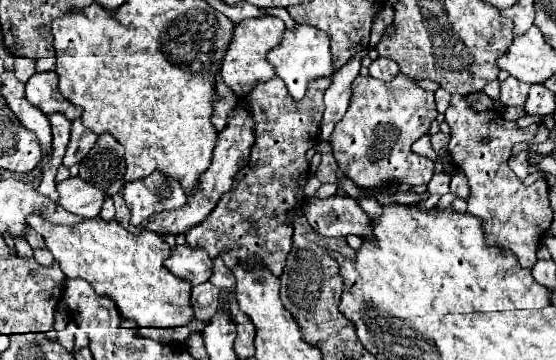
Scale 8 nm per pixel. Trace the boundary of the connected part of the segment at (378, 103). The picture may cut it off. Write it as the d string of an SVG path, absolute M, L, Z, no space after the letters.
M398 74L390 82L382 82L372 76L358 76L352 82L350 108L332 132L332 154L342 172L360 188L390 180L412 186L428 184L434 174L434 162L414 154L410 146L428 134L436 116L434 92L416 86L412 78Z

